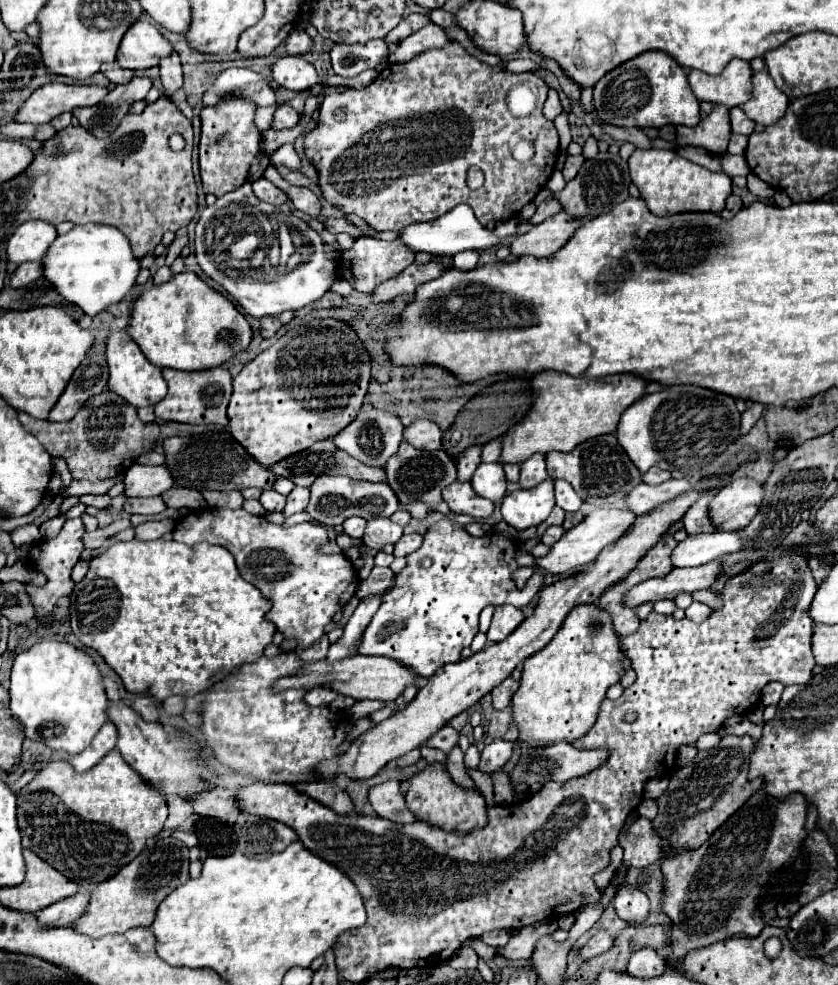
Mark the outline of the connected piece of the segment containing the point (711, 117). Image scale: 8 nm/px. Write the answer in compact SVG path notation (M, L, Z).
M715 105L709 115L705 115L697 127L677 127L677 143L681 147L693 145L703 147L705 151L713 155L721 155L727 151L731 135L731 123L729 123L729 109L723 105Z

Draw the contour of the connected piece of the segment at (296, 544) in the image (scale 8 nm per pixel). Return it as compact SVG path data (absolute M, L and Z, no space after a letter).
M243 507L233 511L205 509L181 519L175 525L173 539L187 545L205 541L231 551L241 577L269 599L271 609L265 619L271 621L285 639L297 641L295 651L305 651L317 643L325 635L325 627L333 621L333 615L343 609L357 589L357 573L349 559L343 553L325 553L323 545L329 545L329 535L313 523L285 527L251 515Z

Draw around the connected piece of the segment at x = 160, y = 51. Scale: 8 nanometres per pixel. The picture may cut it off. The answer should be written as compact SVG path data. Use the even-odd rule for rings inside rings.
M139 19L139 23L135 23L135 27L129 27L127 35L123 37L117 63L125 69L143 71L159 65L159 61L169 57L171 53L173 45L159 33L159 29L153 23Z

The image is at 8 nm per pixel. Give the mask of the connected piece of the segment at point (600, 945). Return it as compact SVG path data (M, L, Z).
M601 929L601 931L597 931L591 939L589 939L589 943L581 949L581 957L583 959L591 959L591 957L595 957L595 955L601 955L601 953L605 953L609 947L613 947L613 935L607 931L607 929Z

